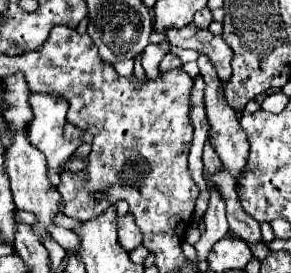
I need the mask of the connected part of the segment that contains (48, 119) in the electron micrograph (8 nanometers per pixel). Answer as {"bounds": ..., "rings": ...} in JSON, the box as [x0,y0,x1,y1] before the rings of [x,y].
{"bounds":[26,96,80,170],"rings":[[[30,96],[34,118],[26,126],[28,142],[46,154],[48,170],[58,170],[60,164],[72,156],[80,140],[64,140],[62,128],[66,124],[66,100],[54,96]]]}

